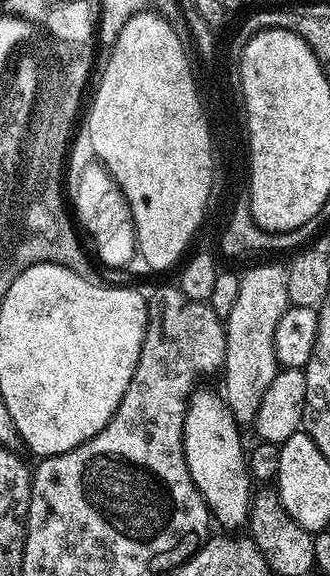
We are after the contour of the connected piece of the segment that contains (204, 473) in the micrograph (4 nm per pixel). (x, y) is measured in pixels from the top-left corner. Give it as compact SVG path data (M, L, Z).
M198 390L193 393L186 409L182 445L192 482L205 498L211 517L226 527L223 529L234 530L230 528L238 528L241 524L243 527L249 521L252 481L248 452L245 447L242 449L243 429L235 420L225 399L215 392Z

